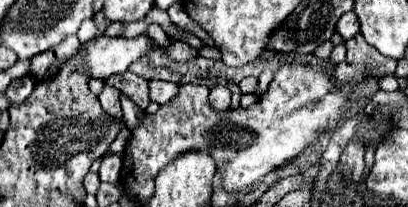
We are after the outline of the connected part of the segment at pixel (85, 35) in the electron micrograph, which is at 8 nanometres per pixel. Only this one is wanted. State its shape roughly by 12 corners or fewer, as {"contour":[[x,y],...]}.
{"contour":[[92,18],[81,24],[77,37],[80,43],[90,40],[97,28]]}

